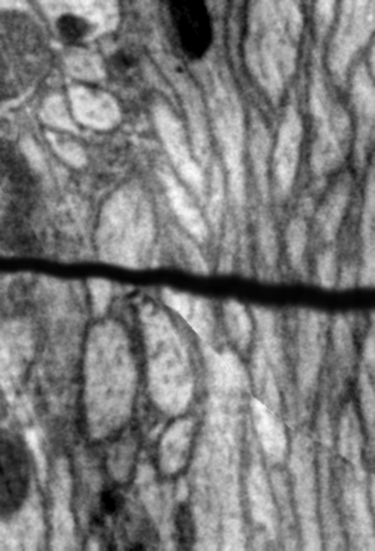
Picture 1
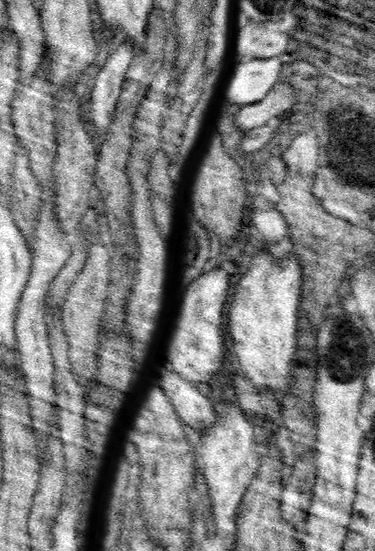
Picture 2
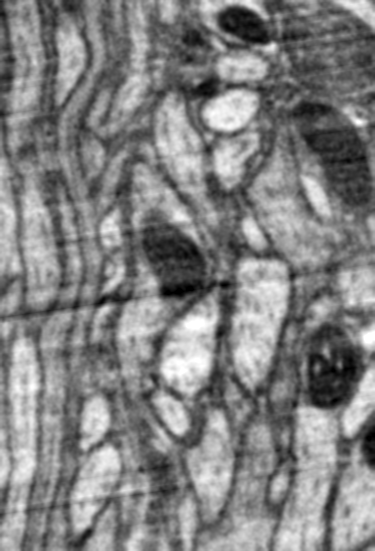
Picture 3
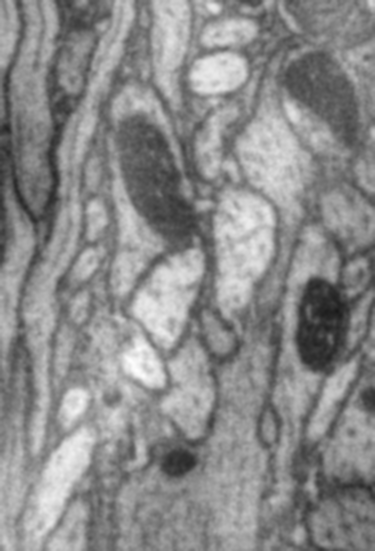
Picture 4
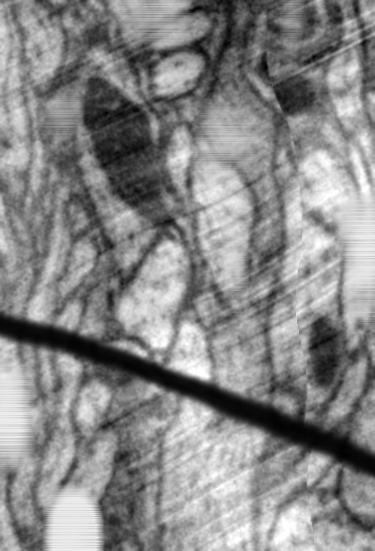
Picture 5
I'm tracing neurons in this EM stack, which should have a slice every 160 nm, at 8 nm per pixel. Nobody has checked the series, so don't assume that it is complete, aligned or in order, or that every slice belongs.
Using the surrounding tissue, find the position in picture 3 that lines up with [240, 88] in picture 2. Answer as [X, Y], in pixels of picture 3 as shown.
[232, 116]

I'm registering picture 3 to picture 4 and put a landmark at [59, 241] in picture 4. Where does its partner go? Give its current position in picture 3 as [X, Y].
[66, 285]

